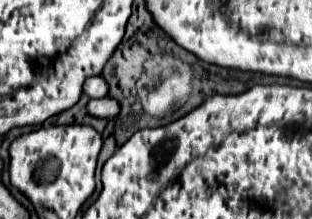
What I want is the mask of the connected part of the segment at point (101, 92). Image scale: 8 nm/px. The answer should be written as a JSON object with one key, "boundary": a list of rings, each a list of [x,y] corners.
{"boundary":[[[89,77],[89,79],[85,81],[85,85],[83,85],[83,91],[85,91],[85,95],[89,95],[91,99],[101,99],[101,97],[107,97],[109,87],[107,87],[107,83],[105,83],[103,77]]]}

